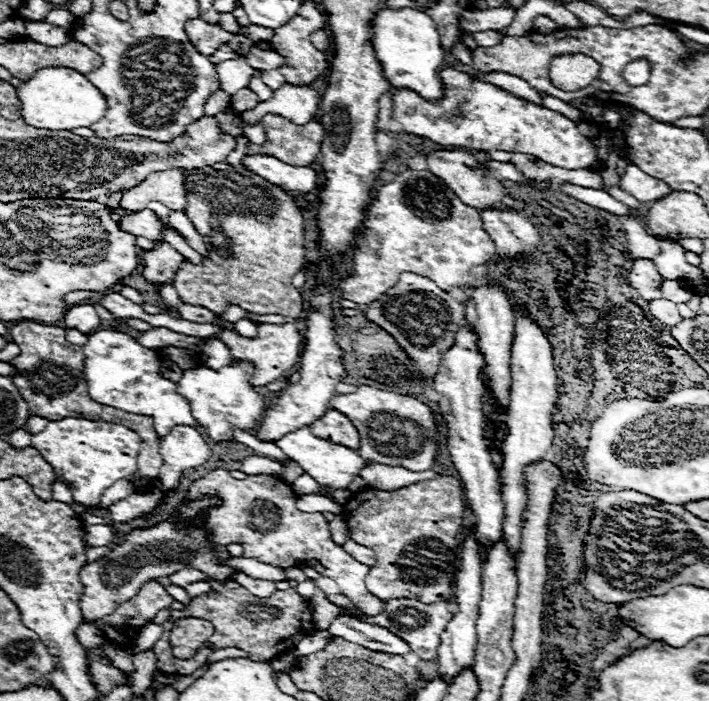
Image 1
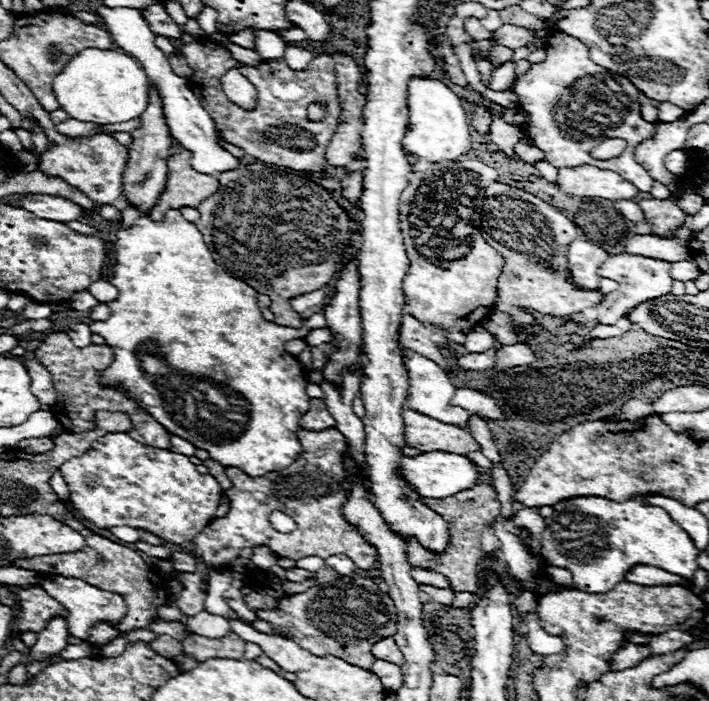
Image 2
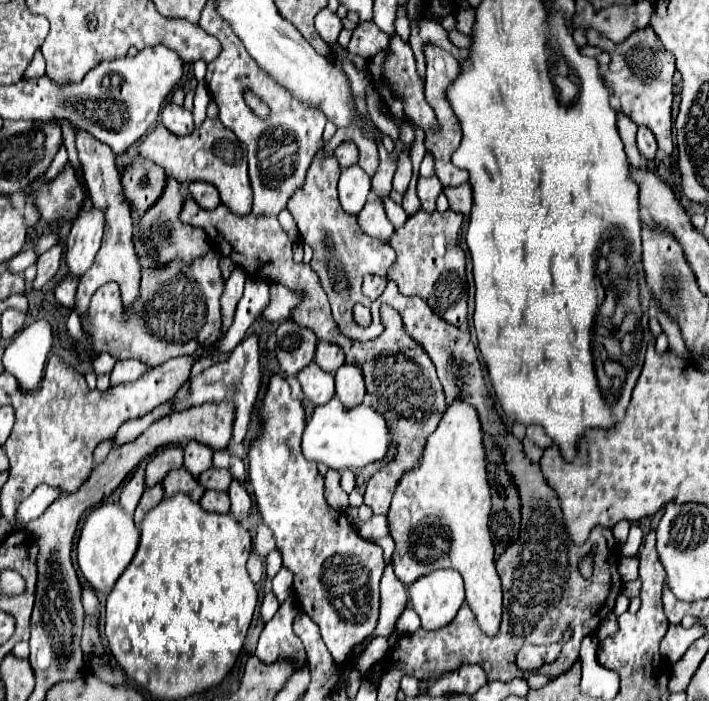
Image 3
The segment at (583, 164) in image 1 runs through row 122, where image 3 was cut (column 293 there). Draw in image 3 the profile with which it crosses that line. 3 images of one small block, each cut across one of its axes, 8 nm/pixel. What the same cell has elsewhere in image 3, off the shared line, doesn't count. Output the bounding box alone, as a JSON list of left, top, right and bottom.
[250,376,384,664]

